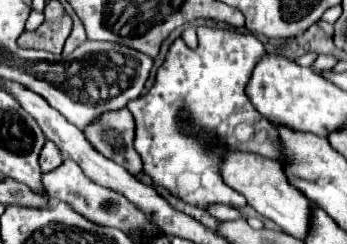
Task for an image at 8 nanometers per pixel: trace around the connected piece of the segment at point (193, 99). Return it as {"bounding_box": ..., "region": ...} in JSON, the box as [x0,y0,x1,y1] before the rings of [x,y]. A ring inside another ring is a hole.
{"bounding_box":[128,26,280,208],"region":[[[198,26],[198,48],[190,50],[182,38],[176,38],[162,62],[162,66],[156,72],[154,86],[150,92],[142,98],[136,98],[128,104],[128,110],[134,114],[136,120],[136,152],[142,156],[144,172],[152,178],[154,186],[168,188],[174,196],[204,208],[208,204],[230,204],[230,206],[246,206],[246,200],[242,194],[226,186],[218,174],[220,160],[212,156],[208,150],[204,150],[204,142],[192,134],[192,128],[202,128],[208,132],[216,132],[220,140],[228,144],[232,150],[244,150],[244,152],[256,152],[262,156],[268,156],[272,160],[280,160],[280,140],[276,130],[272,128],[270,120],[260,116],[252,102],[248,100],[244,88],[248,84],[248,78],[252,76],[252,70],[256,62],[264,56],[264,46],[254,34],[244,34],[236,28],[222,28],[222,26]],[[180,112],[190,112],[192,128],[184,128],[184,122],[180,122]]]}

